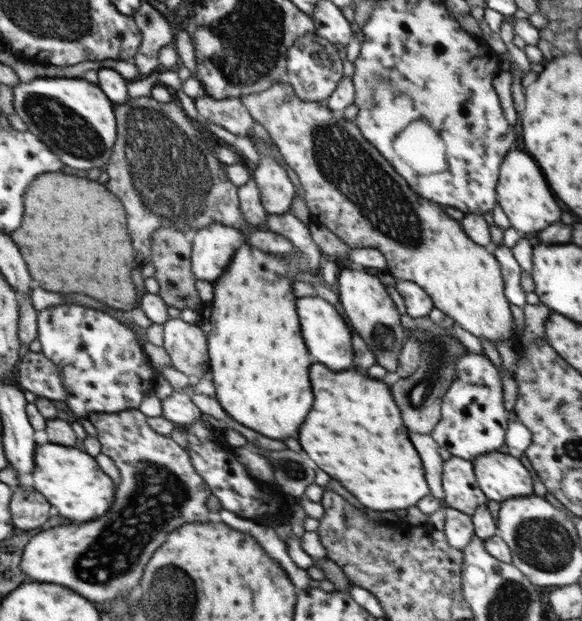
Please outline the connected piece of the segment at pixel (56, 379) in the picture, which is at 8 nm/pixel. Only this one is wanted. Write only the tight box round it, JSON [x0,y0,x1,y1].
[18,351,66,406]

